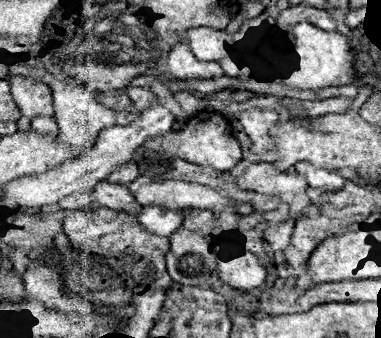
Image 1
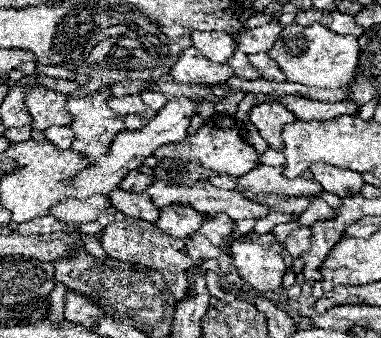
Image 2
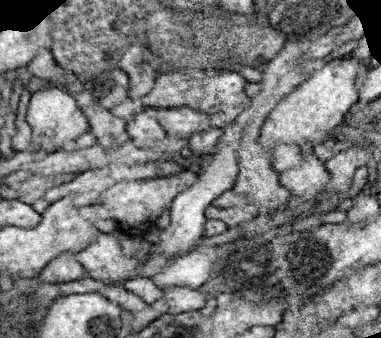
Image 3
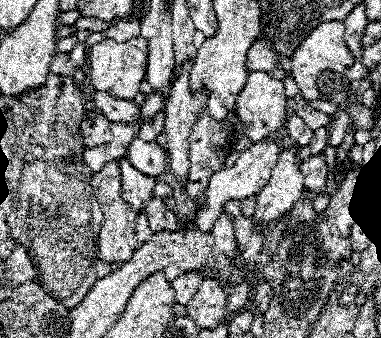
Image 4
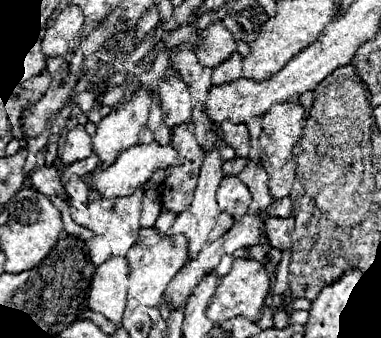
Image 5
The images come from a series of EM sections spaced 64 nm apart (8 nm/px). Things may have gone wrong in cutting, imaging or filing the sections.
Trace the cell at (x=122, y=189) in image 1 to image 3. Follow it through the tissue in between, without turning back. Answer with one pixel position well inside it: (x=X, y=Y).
(x=182, y=121)

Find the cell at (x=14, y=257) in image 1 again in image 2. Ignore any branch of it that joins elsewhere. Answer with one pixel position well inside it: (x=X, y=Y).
(x=57, y=299)

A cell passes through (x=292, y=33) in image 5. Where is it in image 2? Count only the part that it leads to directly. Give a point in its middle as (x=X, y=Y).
(x=29, y=194)

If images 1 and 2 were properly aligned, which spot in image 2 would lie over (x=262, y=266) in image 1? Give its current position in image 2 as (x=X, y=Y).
(x=279, y=269)

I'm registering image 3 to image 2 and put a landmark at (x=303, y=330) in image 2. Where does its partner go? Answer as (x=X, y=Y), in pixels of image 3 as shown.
(x=20, y=65)

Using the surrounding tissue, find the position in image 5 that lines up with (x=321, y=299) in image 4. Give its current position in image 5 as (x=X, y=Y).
(x=95, y=25)

